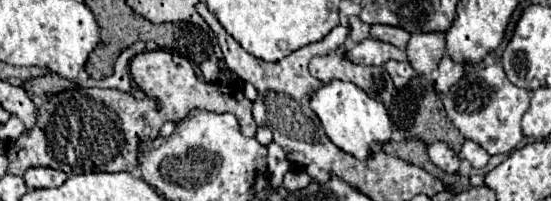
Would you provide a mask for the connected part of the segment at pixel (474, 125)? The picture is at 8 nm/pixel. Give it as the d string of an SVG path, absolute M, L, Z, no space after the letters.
M496 62L492 66L466 74L442 96L442 102L450 122L464 134L464 138L474 140L488 154L508 154L524 138L520 120L530 106L530 98L532 92L514 86L506 78L502 66Z

